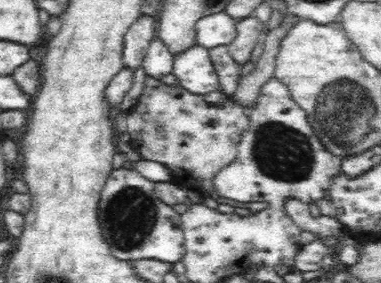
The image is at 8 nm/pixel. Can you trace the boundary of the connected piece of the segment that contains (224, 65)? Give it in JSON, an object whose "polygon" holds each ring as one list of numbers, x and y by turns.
{"polygon":[[227,46,211,48,209,53,220,91,228,96,233,95,241,82,239,79,241,63,233,58]]}

